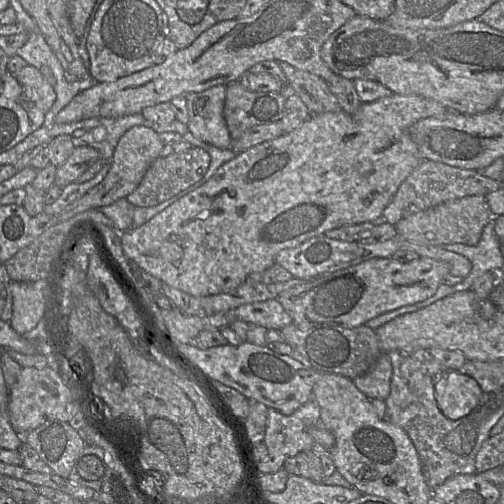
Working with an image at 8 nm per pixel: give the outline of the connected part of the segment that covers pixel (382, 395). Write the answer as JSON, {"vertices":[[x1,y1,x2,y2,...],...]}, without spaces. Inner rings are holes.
{"vertices":[[382,353,367,372,353,379,353,381,368,399,385,400,391,390,392,372,390,357,387,353]]}

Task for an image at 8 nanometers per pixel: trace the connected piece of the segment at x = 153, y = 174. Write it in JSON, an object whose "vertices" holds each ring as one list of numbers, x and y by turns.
{"vertices":[[194,146,184,152,165,157,159,156,149,166,138,187,126,198,136,207,156,206,200,181,208,171,210,163,210,154,206,150]]}

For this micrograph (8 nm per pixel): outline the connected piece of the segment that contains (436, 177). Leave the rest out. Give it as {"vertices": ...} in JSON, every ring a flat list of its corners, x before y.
{"vertices":[[422,160,419,166,401,183,393,199,384,209,384,221,395,225,402,218,424,211,447,201,466,196,487,194,498,190,503,183,481,175,477,170,453,167,442,162]]}

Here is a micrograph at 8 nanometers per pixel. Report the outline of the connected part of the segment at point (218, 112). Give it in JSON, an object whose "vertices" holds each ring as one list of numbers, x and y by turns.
{"vertices":[[216,85,186,95,188,130,199,140,220,149,230,149,232,137,224,118,227,85]]}

